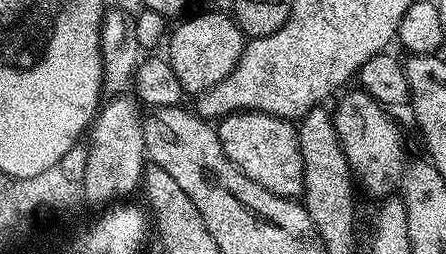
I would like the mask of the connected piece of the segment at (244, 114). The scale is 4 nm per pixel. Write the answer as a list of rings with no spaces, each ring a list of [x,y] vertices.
[[[241,111],[219,118],[218,132],[226,155],[245,175],[266,191],[293,199],[303,191],[303,161],[297,126],[291,120],[269,113]]]

